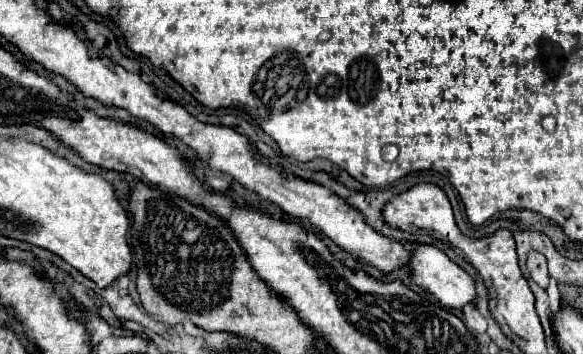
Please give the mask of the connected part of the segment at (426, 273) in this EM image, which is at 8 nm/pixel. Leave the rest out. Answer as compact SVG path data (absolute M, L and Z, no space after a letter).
M417 246L409 258L409 270L411 270L411 280L417 286L421 286L423 290L431 292L447 308L463 308L465 304L473 302L473 298L475 298L473 278L435 246Z

